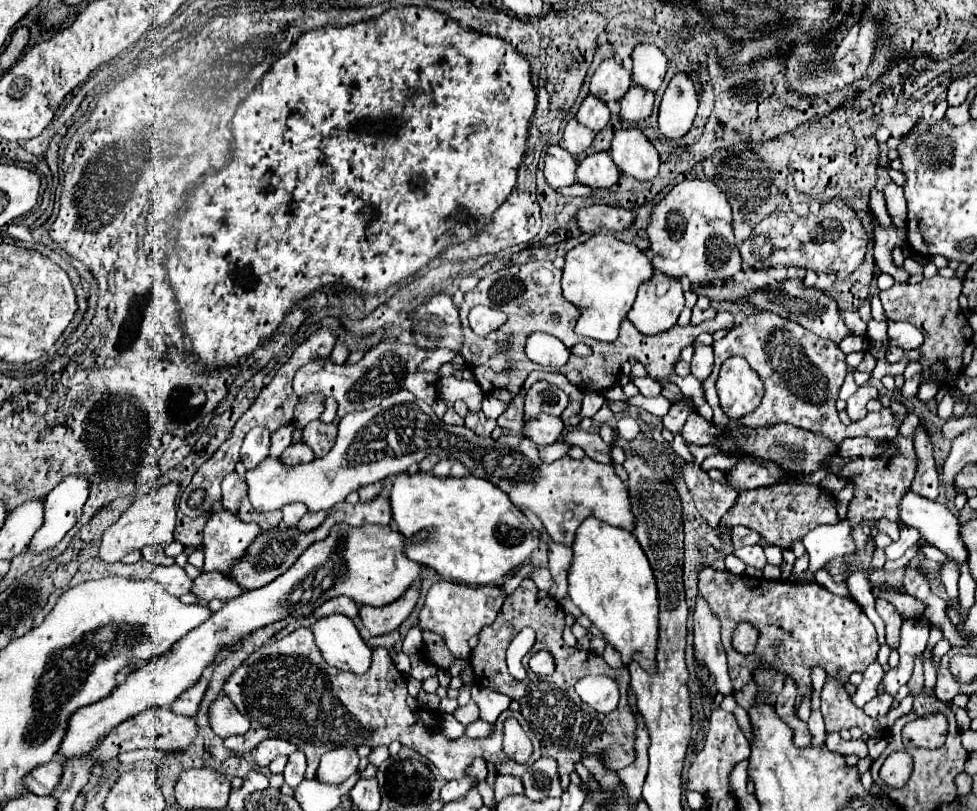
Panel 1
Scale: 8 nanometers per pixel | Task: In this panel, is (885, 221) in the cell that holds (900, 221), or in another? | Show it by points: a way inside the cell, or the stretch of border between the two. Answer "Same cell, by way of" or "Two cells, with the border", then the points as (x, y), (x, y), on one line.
Two cells, with the border (889, 184), (885, 187), (883, 192), (886, 200), (886, 209), (888, 209), (888, 213), (890, 214), (890, 217), (892, 218), (892, 221), (895, 226)

